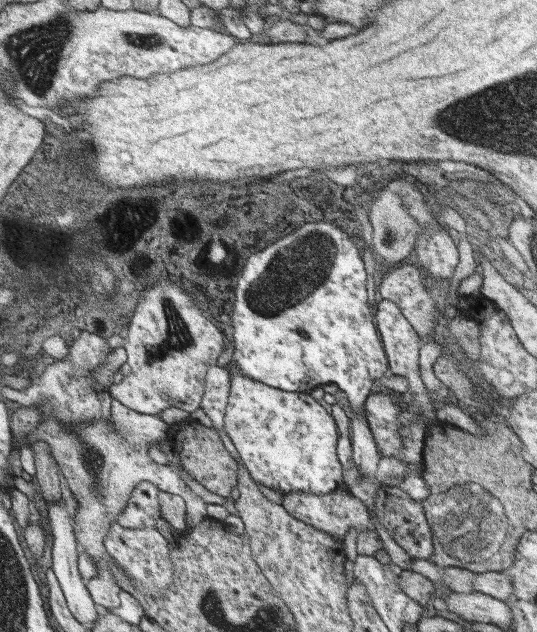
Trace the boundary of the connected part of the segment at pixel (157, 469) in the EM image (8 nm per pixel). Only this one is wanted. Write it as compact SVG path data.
M113 401L111 421L94 420L86 424L78 424L74 428L66 428L62 421L48 417L40 422L27 435L29 445L45 440L53 448L53 455L61 468L61 474L68 480L70 489L78 500L78 508L74 513L75 535L81 551L92 557L99 568L98 576L86 580L86 588L93 596L94 603L106 610L120 608L120 592L123 588L118 584L111 568L110 554L106 540L108 533L126 510L135 488L146 481L156 484L162 491L176 493L184 498L188 506L185 531L190 532L195 526L209 517L208 504L190 490L190 486L182 480L180 468L175 465L160 464L151 457L152 445L159 440L169 438L171 426L162 422L158 415L146 415L132 410L128 405Z

